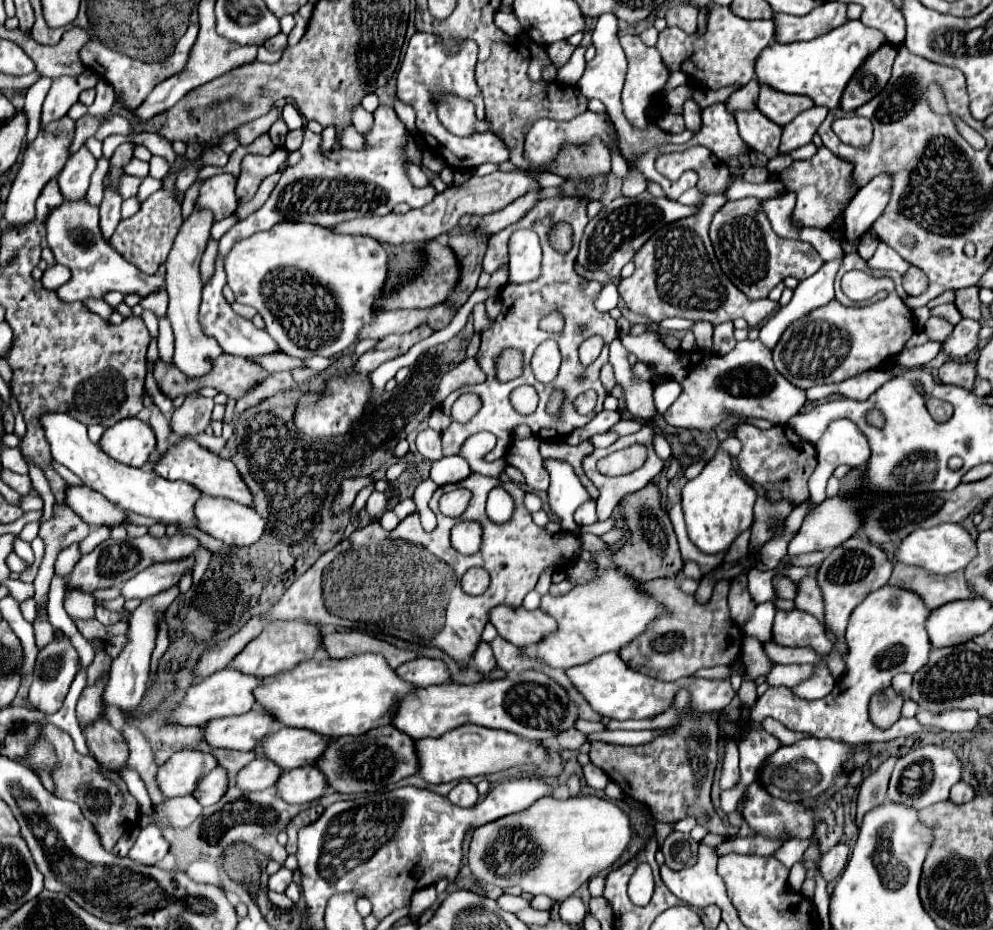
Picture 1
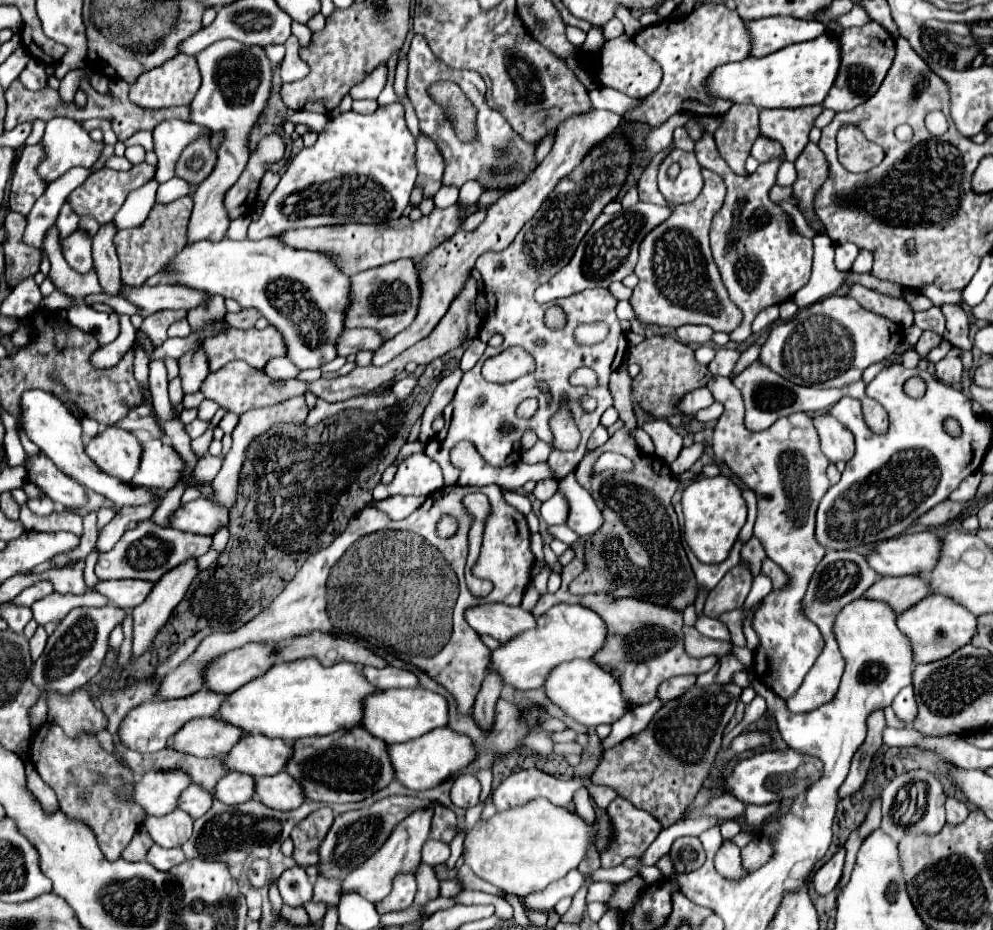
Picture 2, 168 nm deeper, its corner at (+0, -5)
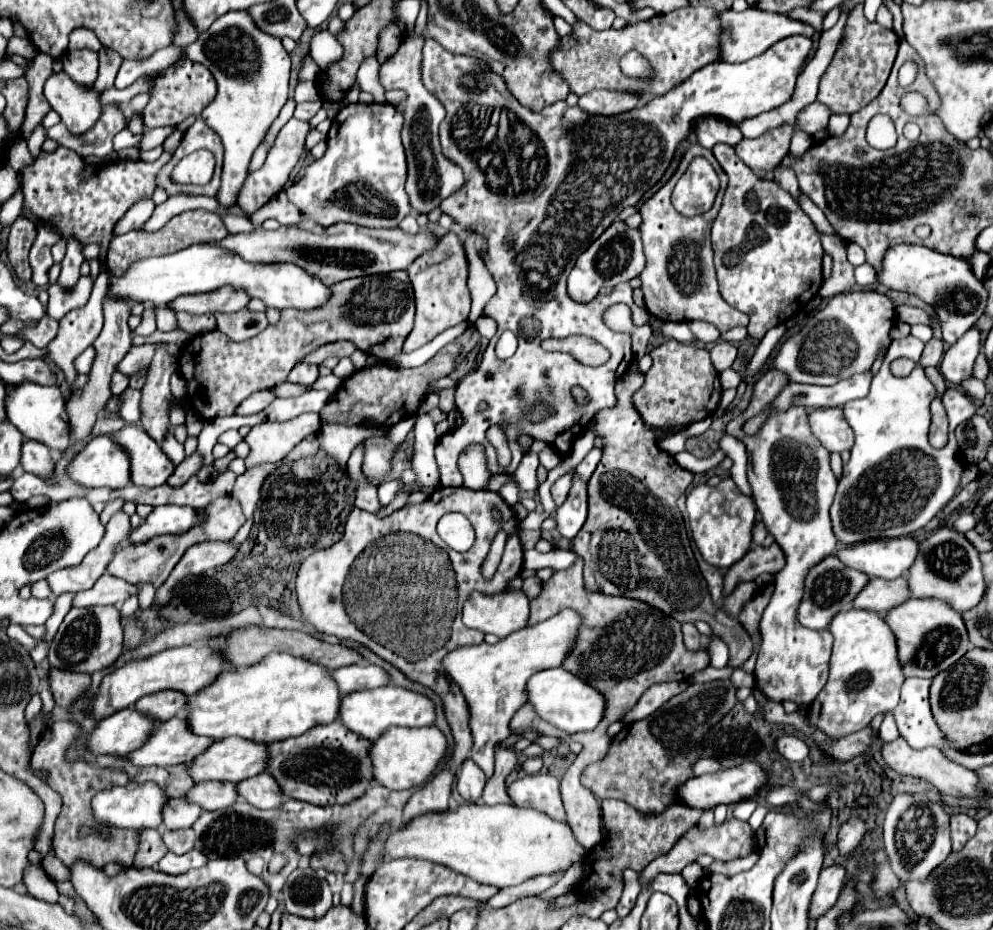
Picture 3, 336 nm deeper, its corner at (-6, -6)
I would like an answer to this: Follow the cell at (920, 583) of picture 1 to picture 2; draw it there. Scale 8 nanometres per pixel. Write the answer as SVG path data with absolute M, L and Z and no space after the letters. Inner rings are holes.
M901 576L901 578L879 578L867 592L865 598L881 600L893 608L893 612L905 612L925 596L929 596L929 582L921 576Z

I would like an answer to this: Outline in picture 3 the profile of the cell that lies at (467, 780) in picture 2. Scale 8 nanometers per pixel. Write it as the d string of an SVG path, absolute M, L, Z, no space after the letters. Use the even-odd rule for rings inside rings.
M467 757L459 769L459 775L457 775L459 795L469 803L477 803L481 799L485 783L487 783L485 773Z

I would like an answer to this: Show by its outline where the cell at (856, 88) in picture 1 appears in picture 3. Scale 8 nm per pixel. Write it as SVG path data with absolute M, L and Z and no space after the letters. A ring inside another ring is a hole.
M863 3L855 5L853 11L849 13L843 41L839 43L831 65L821 77L817 101L827 105L832 114L851 115L859 111L863 105L875 99L883 85L887 83L887 77L897 55L897 47L899 37L891 29L883 29L881 25L867 21L863 15Z

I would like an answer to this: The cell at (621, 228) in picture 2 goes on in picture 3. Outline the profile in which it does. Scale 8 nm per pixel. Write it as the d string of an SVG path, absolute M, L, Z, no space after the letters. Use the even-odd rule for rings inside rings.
M617 219L609 225L607 231L601 233L601 237L597 241L593 241L589 245L589 249L585 253L581 253L581 257L577 259L575 267L569 273L567 293L573 301L587 303L599 291L603 291L603 289L609 291L623 281L631 281L633 277L637 277L643 271L643 267L645 267L645 253L643 253L643 245L641 245L641 231L637 227L629 227L625 221Z

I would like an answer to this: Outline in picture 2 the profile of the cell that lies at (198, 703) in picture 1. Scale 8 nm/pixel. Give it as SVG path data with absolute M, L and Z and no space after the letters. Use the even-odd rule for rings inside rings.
M203 688L203 690L199 690L197 694L193 694L189 698L143 702L143 704L135 706L133 710L129 710L127 716L123 718L123 722L119 724L121 744L127 746L127 748L131 748L131 750L135 750L135 752L157 752L157 750L165 748L169 744L171 736L187 720L201 718L201 716L217 716L217 710L219 710L219 706L221 706L223 700L225 700L223 694L215 694L215 692L207 690L207 688Z

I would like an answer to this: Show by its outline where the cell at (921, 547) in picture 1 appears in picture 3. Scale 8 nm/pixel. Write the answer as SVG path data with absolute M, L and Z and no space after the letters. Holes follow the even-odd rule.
M913 537L879 539L859 545L849 545L837 551L839 559L869 577L895 579L907 575L919 555L919 541Z

